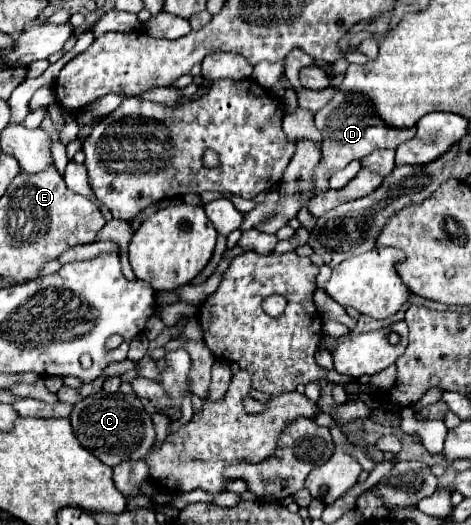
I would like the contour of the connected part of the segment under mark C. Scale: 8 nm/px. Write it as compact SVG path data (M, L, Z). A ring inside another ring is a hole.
M100 391L74 405L70 413L70 423L80 445L110 467L116 467L132 459L134 461L142 459L144 453L148 453L156 441L152 417L144 411L142 401L136 395L126 395L126 393L110 395Z

